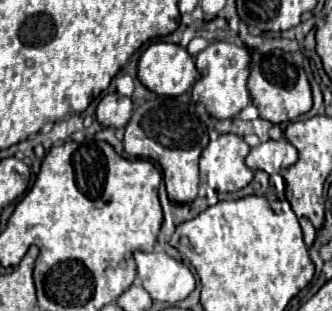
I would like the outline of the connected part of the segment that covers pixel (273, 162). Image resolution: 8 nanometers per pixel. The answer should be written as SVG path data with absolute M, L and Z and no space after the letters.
M269 139L269 141L253 147L247 155L247 167L251 171L261 169L269 175L285 171L295 161L297 161L297 149L287 139L279 139L279 141Z

